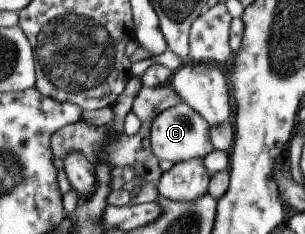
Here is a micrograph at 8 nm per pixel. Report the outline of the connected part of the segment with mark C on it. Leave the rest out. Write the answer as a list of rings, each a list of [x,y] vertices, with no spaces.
[[[179,102],[177,106],[161,112],[152,122],[151,148],[158,160],[169,160],[174,164],[205,158],[214,149],[211,138],[209,138],[209,130],[209,123],[202,116],[199,116],[186,102]]]

